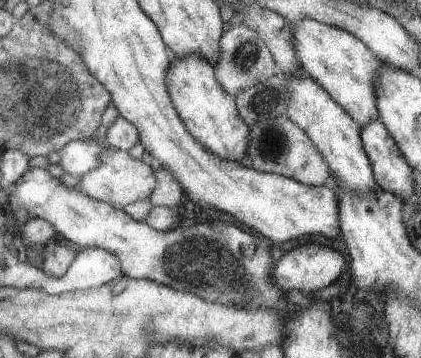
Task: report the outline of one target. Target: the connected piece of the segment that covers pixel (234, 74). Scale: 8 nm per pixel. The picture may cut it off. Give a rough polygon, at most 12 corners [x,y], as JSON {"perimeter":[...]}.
{"perimeter":[[254,29],[226,31],[216,77],[231,96],[278,73]]}

